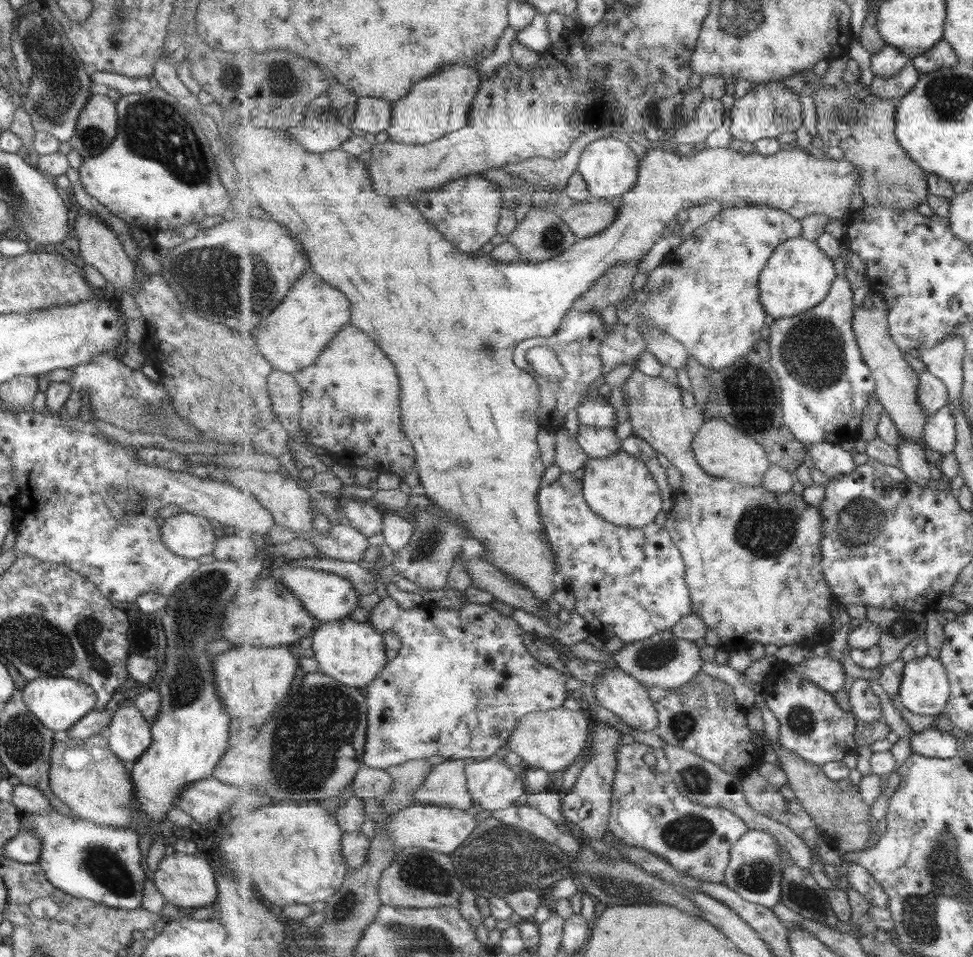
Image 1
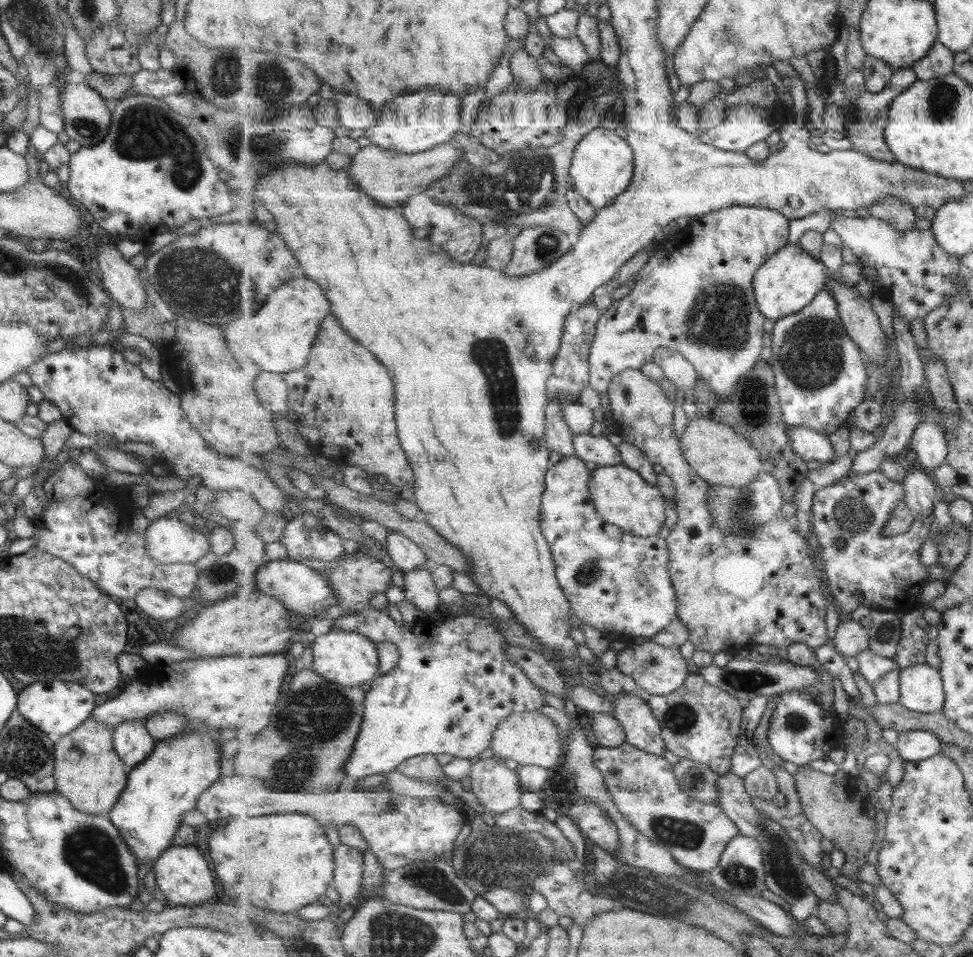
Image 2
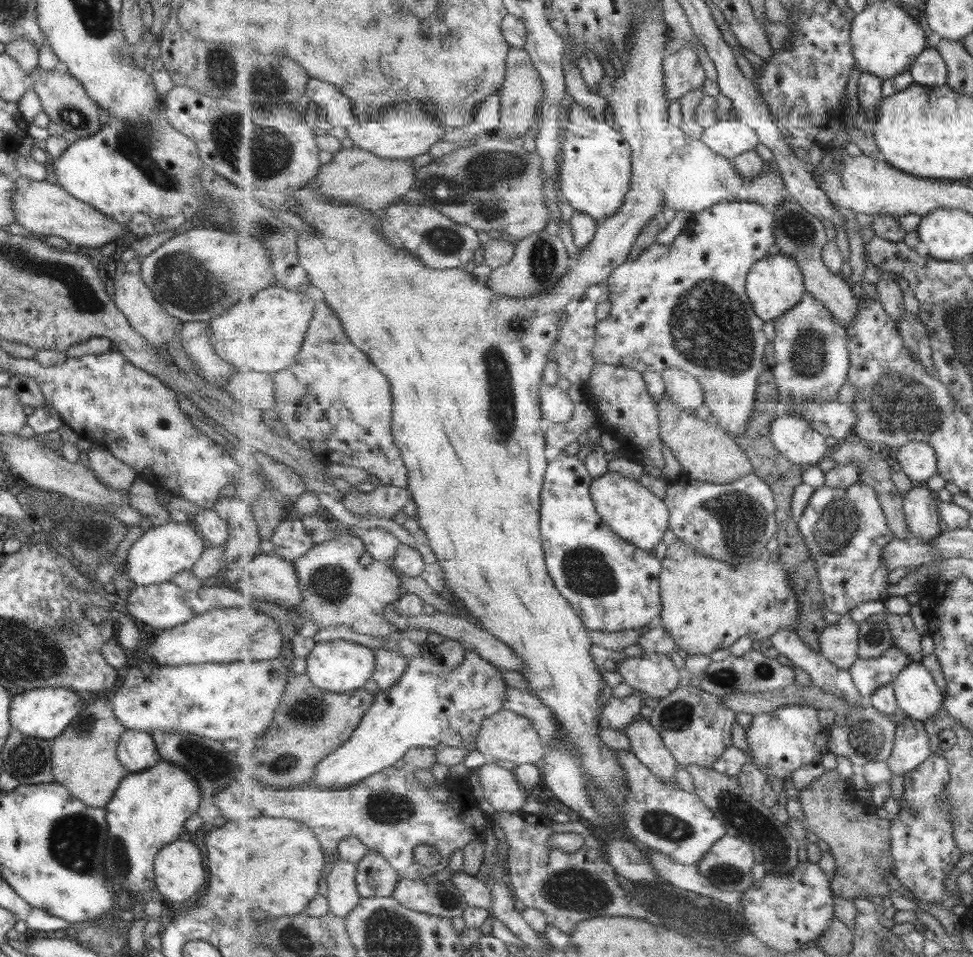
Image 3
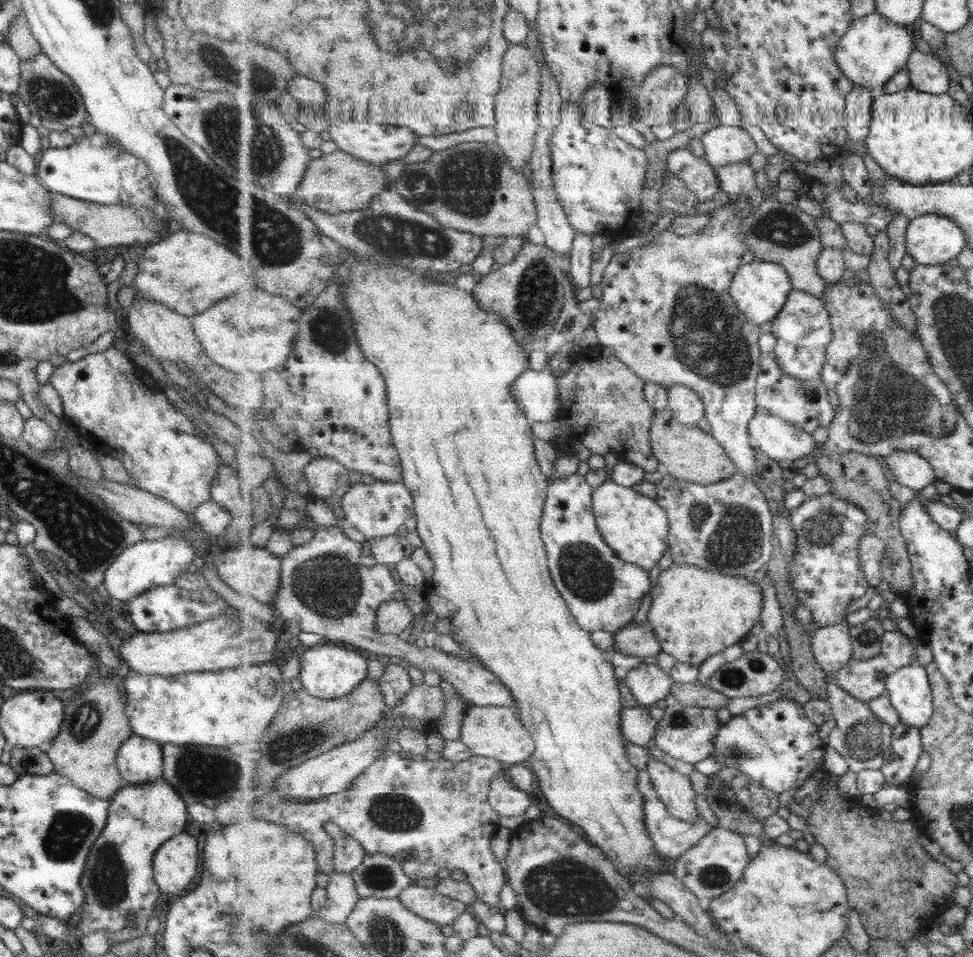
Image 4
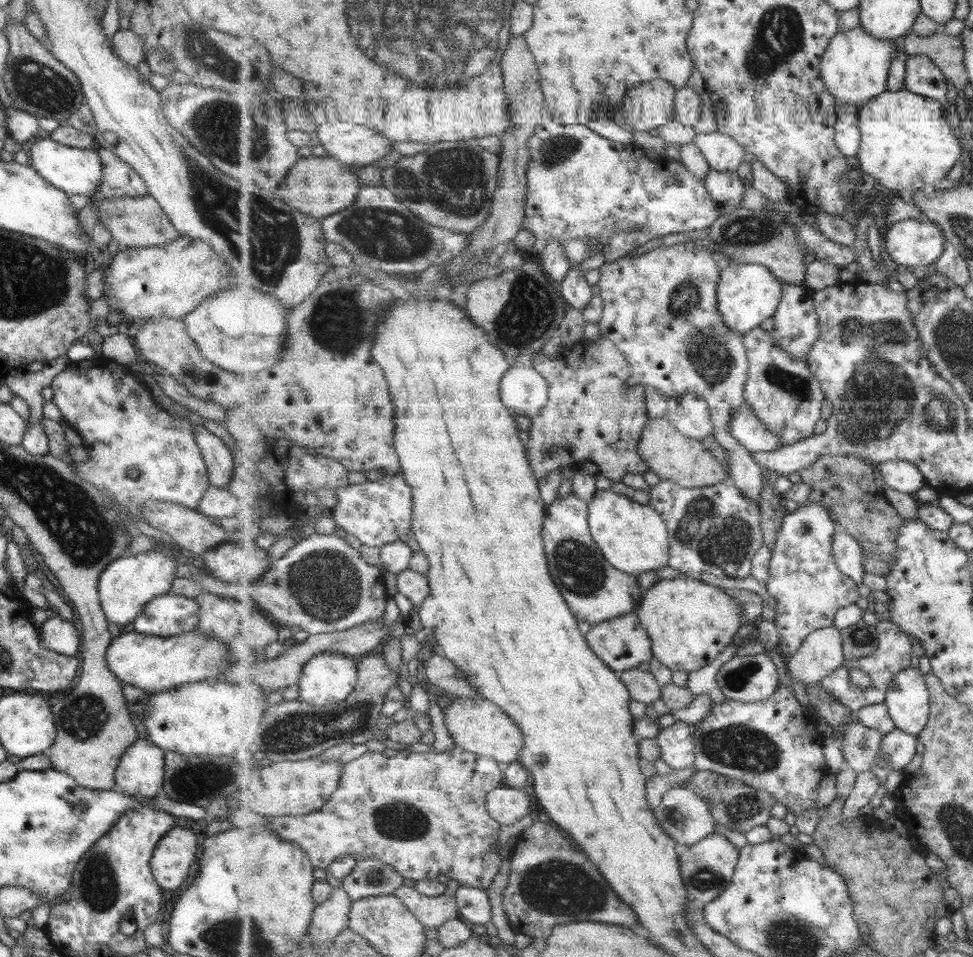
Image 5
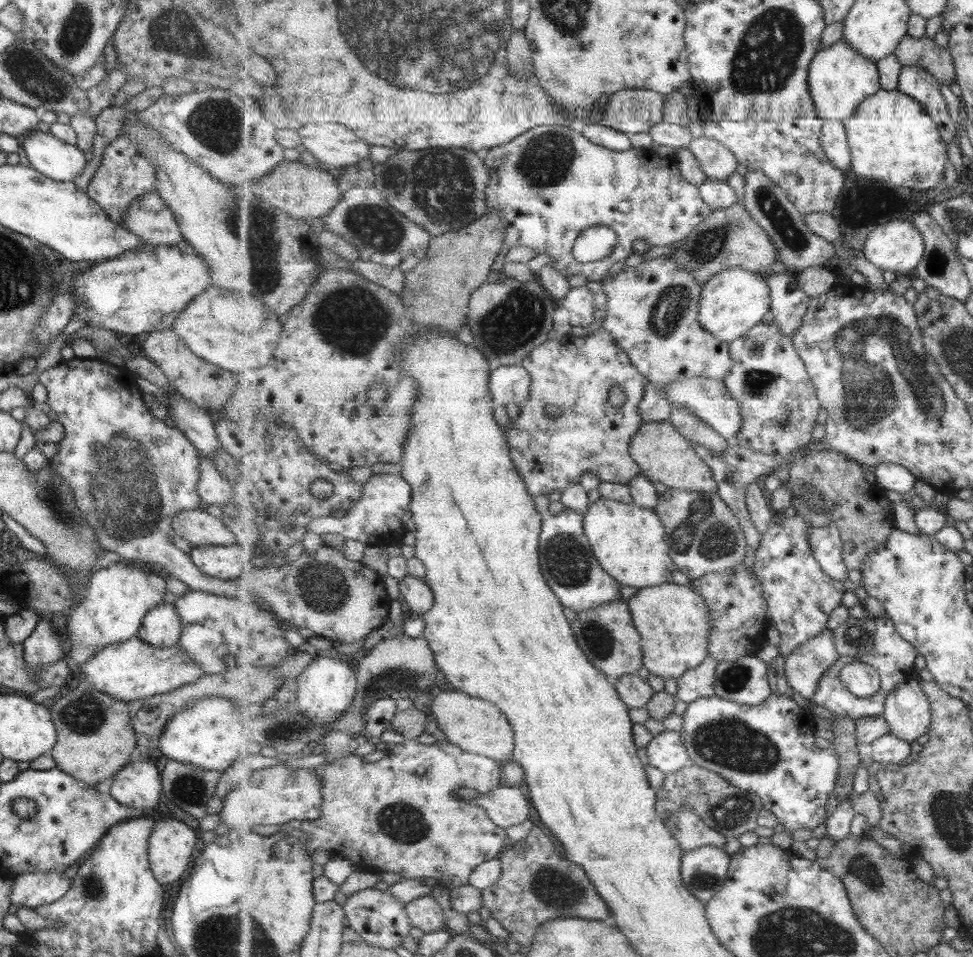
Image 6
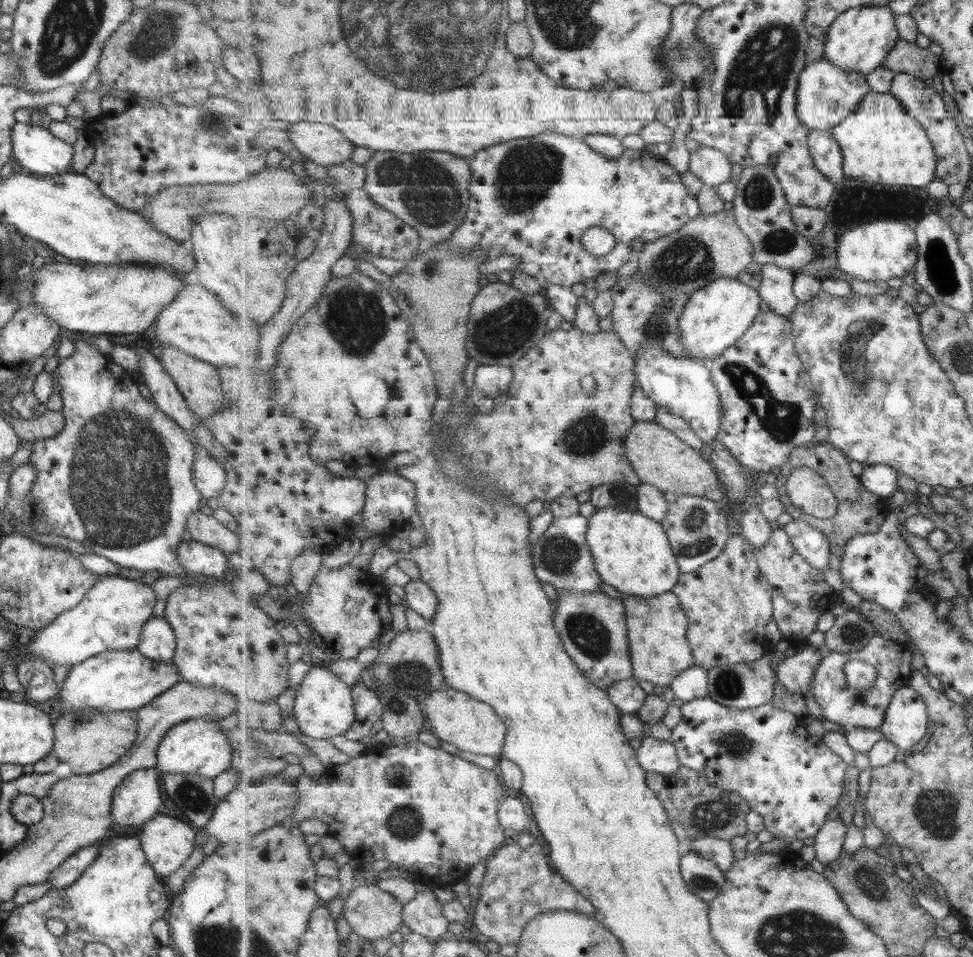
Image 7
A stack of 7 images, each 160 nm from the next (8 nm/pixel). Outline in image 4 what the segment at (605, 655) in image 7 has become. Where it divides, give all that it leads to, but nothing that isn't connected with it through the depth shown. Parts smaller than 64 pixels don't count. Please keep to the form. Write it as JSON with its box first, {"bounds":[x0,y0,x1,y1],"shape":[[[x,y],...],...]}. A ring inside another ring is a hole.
{"bounds":[614,622,662,656],"shape":[[[649,622],[629,623],[616,631],[614,650],[629,656],[657,656],[662,651],[656,632]]]}

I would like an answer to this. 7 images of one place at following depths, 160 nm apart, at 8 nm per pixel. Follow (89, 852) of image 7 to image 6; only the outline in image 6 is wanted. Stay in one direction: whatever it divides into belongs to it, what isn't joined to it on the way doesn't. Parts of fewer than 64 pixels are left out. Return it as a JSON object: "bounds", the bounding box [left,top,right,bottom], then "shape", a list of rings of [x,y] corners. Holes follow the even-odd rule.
{"bounds":[10,870,72,909],"shape":[[[72,870],[18,874],[10,890],[10,904],[32,909],[55,902],[70,887]]]}

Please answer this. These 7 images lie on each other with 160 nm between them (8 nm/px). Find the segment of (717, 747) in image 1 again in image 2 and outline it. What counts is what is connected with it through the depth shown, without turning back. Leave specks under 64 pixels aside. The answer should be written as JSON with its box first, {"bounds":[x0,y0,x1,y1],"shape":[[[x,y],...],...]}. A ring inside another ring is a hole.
{"bounds":[648,673,745,775],"shape":[[[692,673],[682,688],[669,695],[648,695],[649,705],[662,725],[666,749],[680,759],[699,761],[721,775],[731,773],[732,758],[739,746],[745,703]]]}

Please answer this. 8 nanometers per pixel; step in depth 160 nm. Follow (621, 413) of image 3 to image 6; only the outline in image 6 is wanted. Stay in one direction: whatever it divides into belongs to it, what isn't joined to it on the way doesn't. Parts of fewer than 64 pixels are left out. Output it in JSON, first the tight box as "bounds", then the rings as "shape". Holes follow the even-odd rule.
{"bounds":[504,328,650,496],"shape":[[[601,328],[589,336],[563,335],[560,340],[547,340],[531,351],[521,365],[529,371],[532,380],[531,396],[520,404],[520,415],[511,419],[512,427],[504,433],[510,444],[511,458],[531,496],[548,495],[557,489],[562,492],[573,484],[579,484],[581,475],[589,472],[601,482],[625,485],[642,475],[642,468],[631,456],[630,442],[645,421],[639,403],[646,394],[650,380],[637,370],[630,356],[609,332]],[[613,386],[621,386],[626,395],[622,405],[613,406],[609,402]]]}

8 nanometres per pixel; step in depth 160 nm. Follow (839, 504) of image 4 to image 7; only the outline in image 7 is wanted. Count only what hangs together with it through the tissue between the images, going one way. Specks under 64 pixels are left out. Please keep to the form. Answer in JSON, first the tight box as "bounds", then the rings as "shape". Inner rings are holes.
{"bounds":[754,525,838,647],"shape":[[[775,525],[771,540],[763,548],[755,549],[754,553],[759,568],[774,588],[775,621],[783,634],[782,639],[795,647],[806,645],[809,634],[817,630],[821,614],[831,608],[838,591],[827,584],[823,570],[815,568],[797,552],[782,526]]]}

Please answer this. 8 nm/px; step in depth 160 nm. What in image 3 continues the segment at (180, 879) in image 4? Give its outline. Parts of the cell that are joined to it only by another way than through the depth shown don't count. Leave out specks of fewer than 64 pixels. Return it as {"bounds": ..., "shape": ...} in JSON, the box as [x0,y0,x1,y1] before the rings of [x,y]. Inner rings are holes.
{"bounds":[153,840,205,905],"shape":[[[174,840],[160,848],[153,861],[154,892],[179,905],[205,884],[201,854],[195,844]]]}

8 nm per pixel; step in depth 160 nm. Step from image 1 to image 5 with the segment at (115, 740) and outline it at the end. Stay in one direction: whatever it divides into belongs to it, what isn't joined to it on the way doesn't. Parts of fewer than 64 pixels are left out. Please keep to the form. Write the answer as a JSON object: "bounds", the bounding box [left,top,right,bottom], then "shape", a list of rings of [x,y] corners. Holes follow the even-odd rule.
{"bounds":[114,738,164,797],"shape":[[[139,738],[119,760],[114,770],[115,786],[131,797],[155,797],[162,787],[164,752]]]}

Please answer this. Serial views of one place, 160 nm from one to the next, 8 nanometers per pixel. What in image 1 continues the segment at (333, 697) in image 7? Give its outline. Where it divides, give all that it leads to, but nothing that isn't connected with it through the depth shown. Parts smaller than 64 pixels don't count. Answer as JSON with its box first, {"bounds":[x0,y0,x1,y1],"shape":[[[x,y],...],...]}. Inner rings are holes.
{"bounds":[312,617,389,688],"shape":[[[350,617],[323,622],[312,636],[312,650],[319,661],[320,673],[333,677],[351,688],[363,688],[374,683],[389,662],[384,634],[369,621],[358,622]]]}

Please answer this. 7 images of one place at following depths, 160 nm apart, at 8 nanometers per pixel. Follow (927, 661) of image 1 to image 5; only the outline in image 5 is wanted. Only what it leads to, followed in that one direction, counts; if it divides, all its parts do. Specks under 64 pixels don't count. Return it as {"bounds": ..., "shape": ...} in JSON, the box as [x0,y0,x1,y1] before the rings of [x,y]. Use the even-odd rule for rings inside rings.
{"bounds":[886,664,931,737],"shape":[[[915,664],[893,678],[886,693],[886,706],[896,728],[918,737],[930,722],[931,704],[926,676]]]}

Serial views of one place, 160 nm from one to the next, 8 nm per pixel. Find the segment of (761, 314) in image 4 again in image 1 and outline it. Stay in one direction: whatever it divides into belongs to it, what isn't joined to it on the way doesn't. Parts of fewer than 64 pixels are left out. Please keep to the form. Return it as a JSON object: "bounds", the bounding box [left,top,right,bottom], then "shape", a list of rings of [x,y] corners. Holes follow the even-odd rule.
{"bounds":[759,237,838,319],"shape":[[[804,237],[791,238],[775,249],[759,280],[760,296],[766,312],[775,319],[797,316],[827,298],[838,278],[833,259],[817,242]]]}

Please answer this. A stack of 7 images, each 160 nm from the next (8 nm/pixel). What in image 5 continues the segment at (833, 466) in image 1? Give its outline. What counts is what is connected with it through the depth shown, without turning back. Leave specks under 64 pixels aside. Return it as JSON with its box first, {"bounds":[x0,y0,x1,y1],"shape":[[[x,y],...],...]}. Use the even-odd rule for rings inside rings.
{"bounds":[730,406,785,452],"shape":[[[745,406],[734,414],[730,424],[732,435],[751,451],[771,452],[785,445],[778,434],[771,432],[756,413]]]}

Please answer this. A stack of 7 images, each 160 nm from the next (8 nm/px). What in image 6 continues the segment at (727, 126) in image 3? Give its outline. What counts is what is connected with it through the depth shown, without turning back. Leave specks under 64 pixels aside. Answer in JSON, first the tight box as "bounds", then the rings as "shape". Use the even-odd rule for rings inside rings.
{"bounds":[688,138,739,181],"shape":[[[694,138],[688,149],[697,157],[701,168],[711,180],[727,181],[739,166],[735,153],[714,138]]]}

